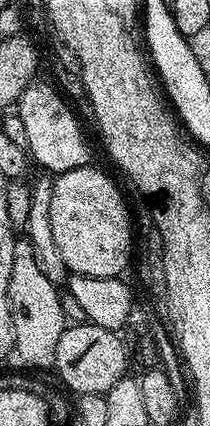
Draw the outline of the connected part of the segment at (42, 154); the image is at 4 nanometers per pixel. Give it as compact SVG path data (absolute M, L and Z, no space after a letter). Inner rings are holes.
M41 80L33 81L20 97L18 113L22 116L22 124L26 128L26 149L31 161L41 166L41 171L53 175L65 174L74 168L89 165L88 142L84 139L84 130L76 119L68 102L52 86Z

